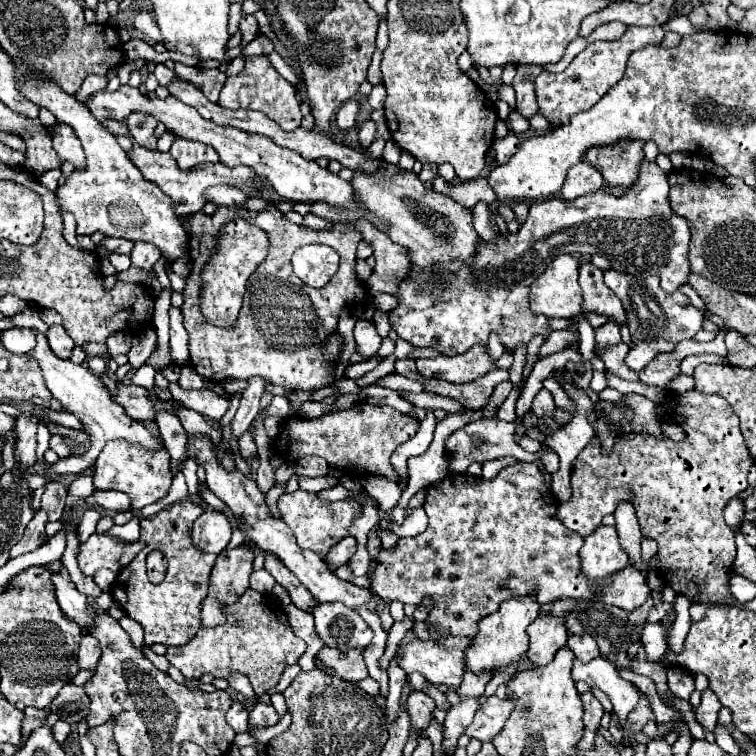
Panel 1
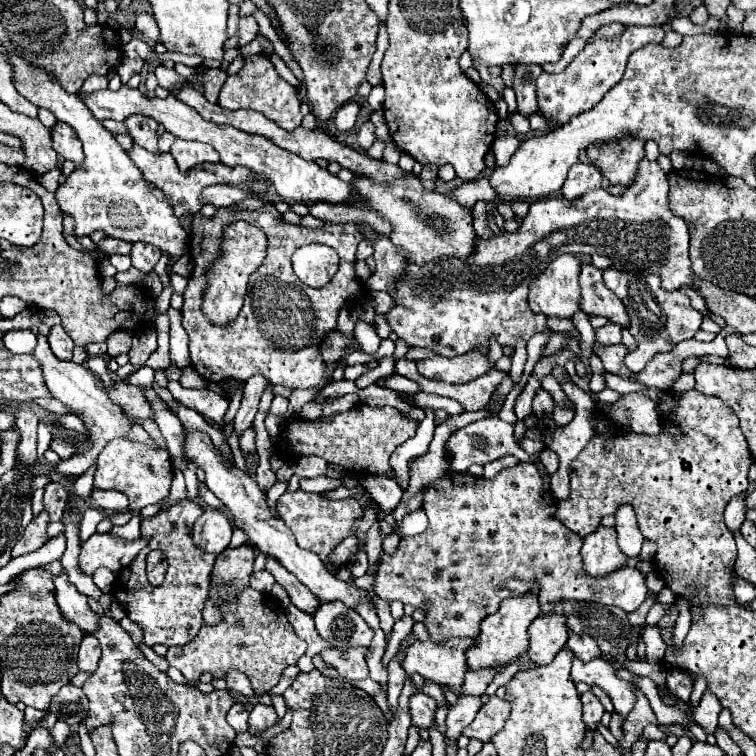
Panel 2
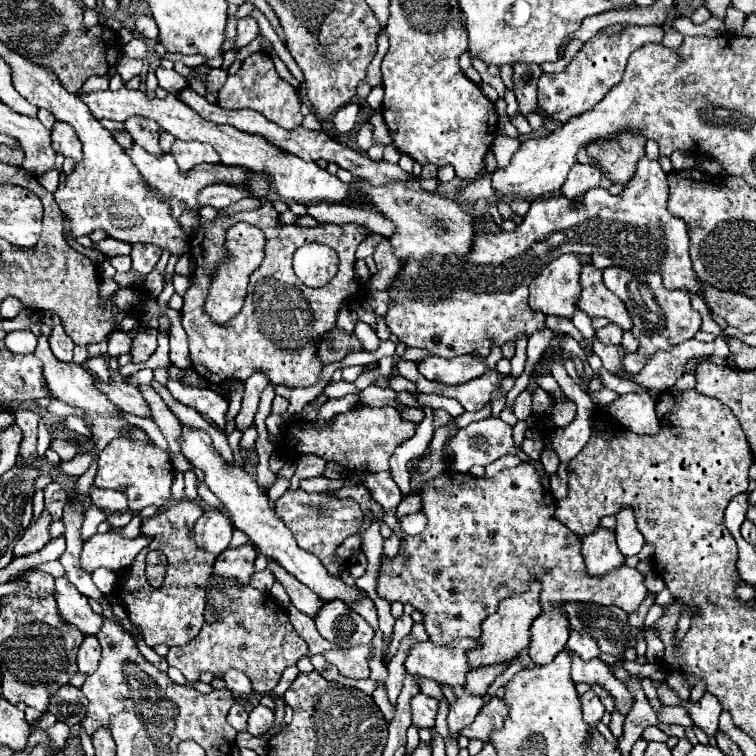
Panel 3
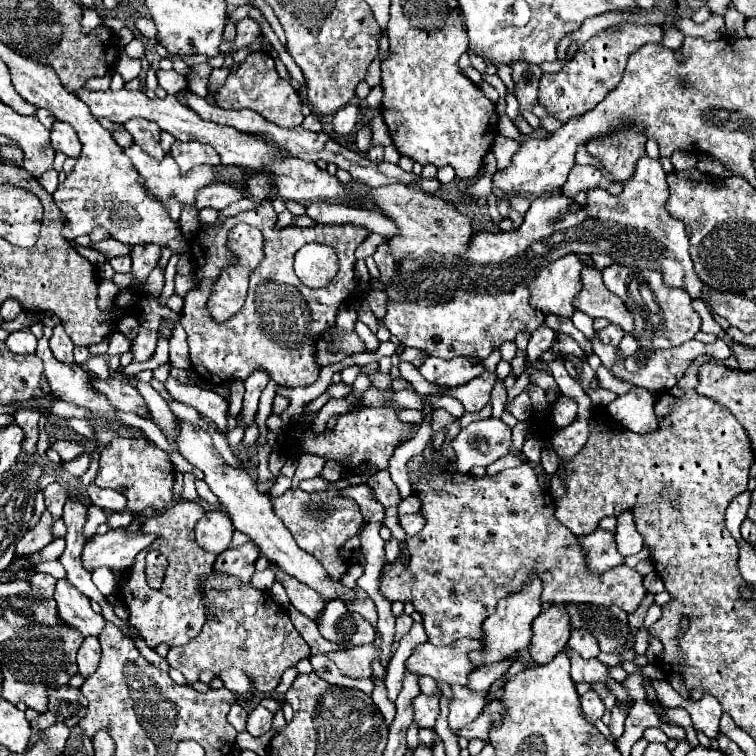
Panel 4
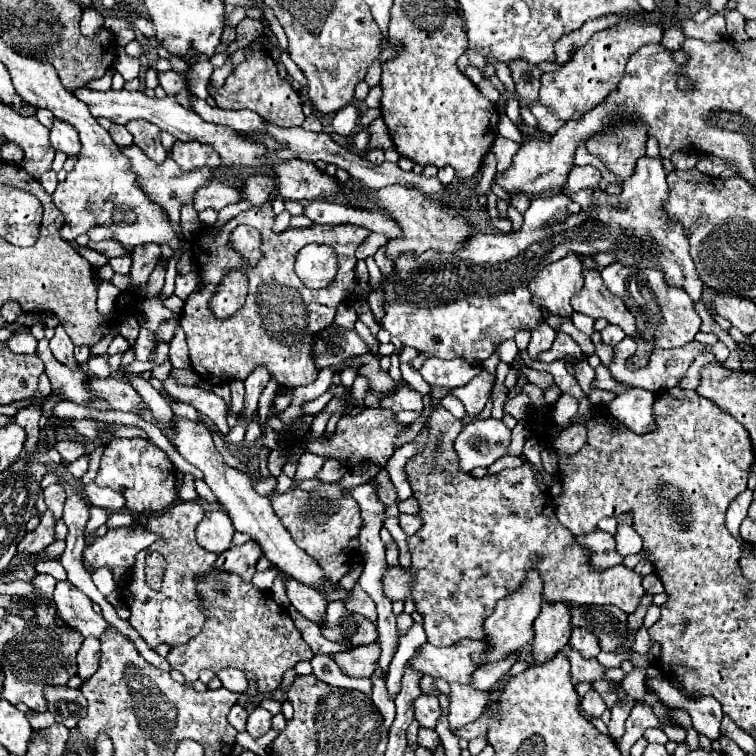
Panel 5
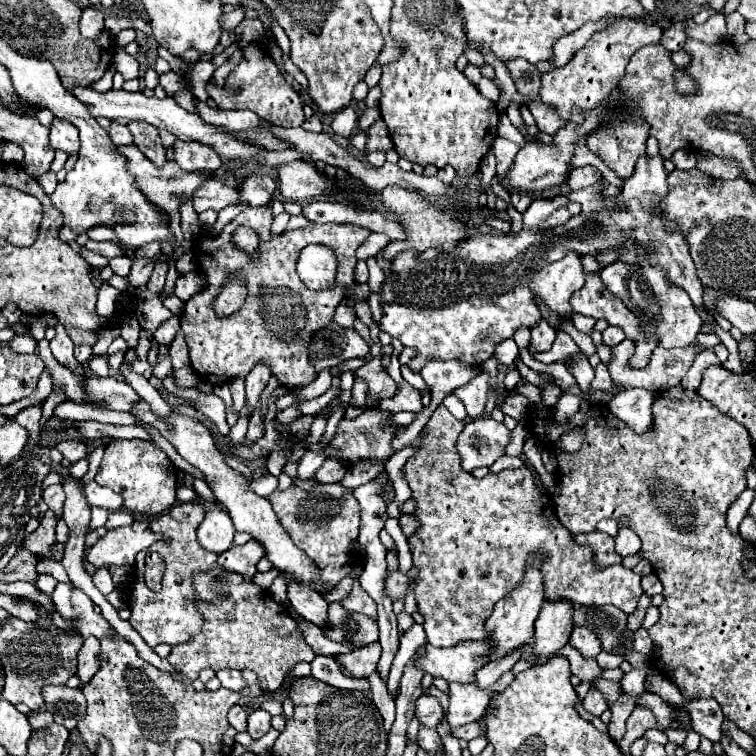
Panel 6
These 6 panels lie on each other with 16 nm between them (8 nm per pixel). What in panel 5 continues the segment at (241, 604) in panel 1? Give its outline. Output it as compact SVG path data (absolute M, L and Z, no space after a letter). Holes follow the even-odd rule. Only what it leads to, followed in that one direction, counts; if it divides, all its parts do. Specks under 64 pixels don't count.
M216 568L200 578L198 586L204 596L206 624L196 638L188 644L170 648L170 654L166 656L170 666L180 670L188 682L196 682L200 670L218 674L224 668L238 668L242 672L252 672L258 690L268 694L278 688L282 674L288 668L294 668L300 660L312 658L310 646L294 628L288 612L278 606L268 592L242 582L238 576L218 572Z

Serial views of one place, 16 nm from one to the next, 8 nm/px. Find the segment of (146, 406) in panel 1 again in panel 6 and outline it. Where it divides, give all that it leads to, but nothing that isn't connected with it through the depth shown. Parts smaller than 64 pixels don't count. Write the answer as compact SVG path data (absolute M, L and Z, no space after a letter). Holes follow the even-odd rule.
M88 376L84 380L84 386L90 394L90 400L104 400L110 410L132 412L142 402L142 398L126 380L118 380L112 376L110 378Z

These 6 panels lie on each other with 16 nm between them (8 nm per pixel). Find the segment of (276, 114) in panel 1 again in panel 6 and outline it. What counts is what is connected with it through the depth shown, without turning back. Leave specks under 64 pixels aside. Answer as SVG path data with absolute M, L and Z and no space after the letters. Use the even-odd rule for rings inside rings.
M252 44L244 48L244 60L226 78L224 88L216 88L216 86L208 84L206 90L208 90L210 98L214 98L214 102L222 110L248 108L248 110L256 112L262 120L276 124L276 126L284 126L284 128L300 126L304 122L304 112L302 112L302 102L300 102L298 92L280 76L268 50L254 48Z

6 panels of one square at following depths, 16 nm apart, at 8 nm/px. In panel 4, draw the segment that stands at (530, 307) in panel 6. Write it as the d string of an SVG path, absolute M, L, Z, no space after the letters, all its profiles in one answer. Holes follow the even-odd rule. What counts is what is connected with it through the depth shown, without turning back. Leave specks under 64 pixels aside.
M648 156L638 160L636 172L632 180L624 184L622 194L612 196L602 188L594 188L588 192L586 206L578 210L570 210L572 200L564 194L556 196L540 196L532 200L530 210L524 214L524 222L514 232L498 232L498 234L474 234L470 248L462 256L424 256L422 260L400 260L400 272L392 278L388 292L388 312L384 316L386 328L404 344L426 350L430 356L440 358L456 358L456 356L478 356L488 358L494 346L502 346L510 342L520 332L532 334L540 326L544 326L544 314L532 310L528 304L528 284L532 274L540 272L540 264L548 266L550 262L564 254L608 254L614 256L616 264L624 264L626 268L652 268L662 272L664 284L668 288L684 288L692 298L698 298L702 292L702 282L698 280L692 260L688 254L688 234L684 222L670 216L666 210L668 200L668 184L666 172L662 170L658 160L650 160Z

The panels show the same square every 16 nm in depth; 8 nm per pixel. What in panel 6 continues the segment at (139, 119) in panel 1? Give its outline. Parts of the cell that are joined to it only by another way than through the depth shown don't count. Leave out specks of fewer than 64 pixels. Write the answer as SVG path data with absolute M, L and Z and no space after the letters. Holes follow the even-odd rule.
M132 120L128 122L128 130L134 136L134 144L156 164L162 166L166 160L166 150L160 144L158 128L152 124L144 124L144 120Z

